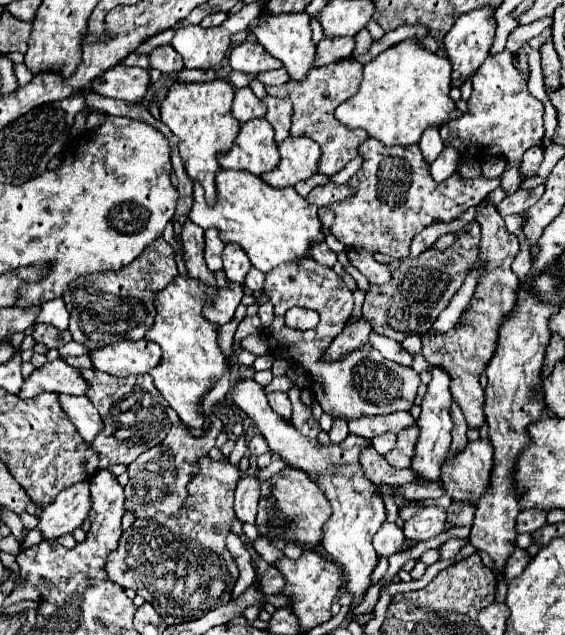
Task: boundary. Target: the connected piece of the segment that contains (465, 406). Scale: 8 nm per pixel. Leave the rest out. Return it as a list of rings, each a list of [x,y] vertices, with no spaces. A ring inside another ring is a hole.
[[[494,204],[484,206],[476,220],[482,226],[482,244],[480,244],[480,260],[478,264],[486,264],[486,272],[478,282],[472,302],[468,304],[466,324],[458,324],[456,328],[448,330],[446,334],[424,334],[422,336],[422,354],[432,366],[444,366],[452,378],[450,392],[454,402],[462,408],[466,422],[472,430],[478,430],[486,416],[484,416],[484,390],[480,386],[480,376],[484,374],[490,358],[496,352],[498,332],[502,322],[516,310],[518,304],[518,286],[520,280],[512,272],[512,260],[518,254],[518,238],[506,230],[504,218],[498,214]],[[514,240],[514,242],[512,242]]]

